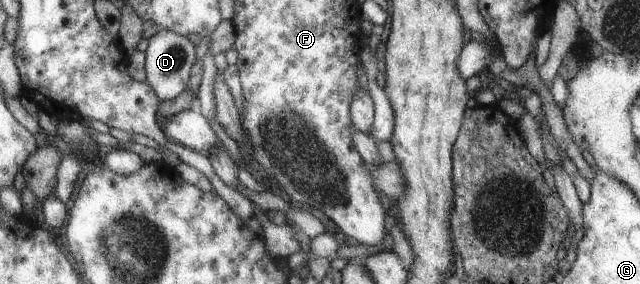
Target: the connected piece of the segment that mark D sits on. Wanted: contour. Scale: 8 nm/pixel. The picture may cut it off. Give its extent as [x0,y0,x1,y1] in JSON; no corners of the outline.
[144,28,196,101]

